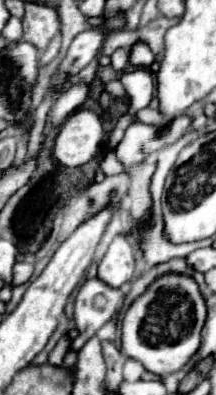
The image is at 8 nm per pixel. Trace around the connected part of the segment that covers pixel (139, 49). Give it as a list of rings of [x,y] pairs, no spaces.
[[[137,42],[137,44],[131,48],[129,60],[131,60],[131,64],[133,64],[133,66],[137,66],[137,68],[149,68],[149,66],[153,64],[155,56],[153,56],[153,52],[149,50],[149,46],[147,46],[147,44]]]

